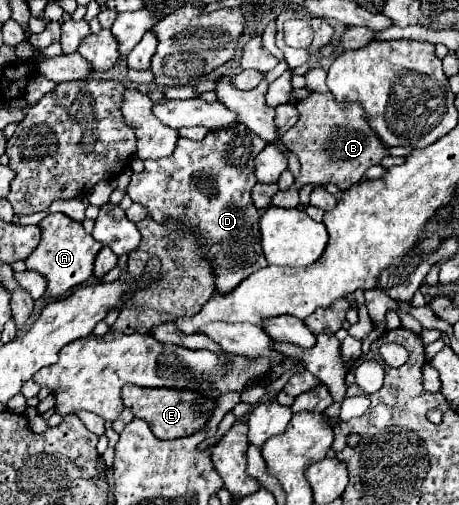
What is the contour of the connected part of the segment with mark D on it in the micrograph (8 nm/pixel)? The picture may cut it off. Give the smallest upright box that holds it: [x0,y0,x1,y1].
[127,124,269,296]

